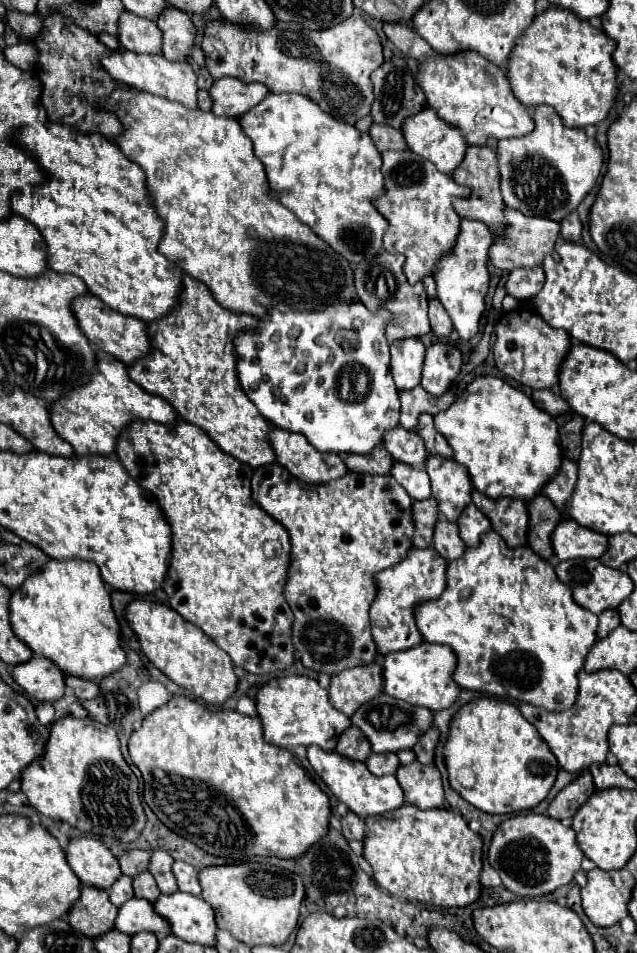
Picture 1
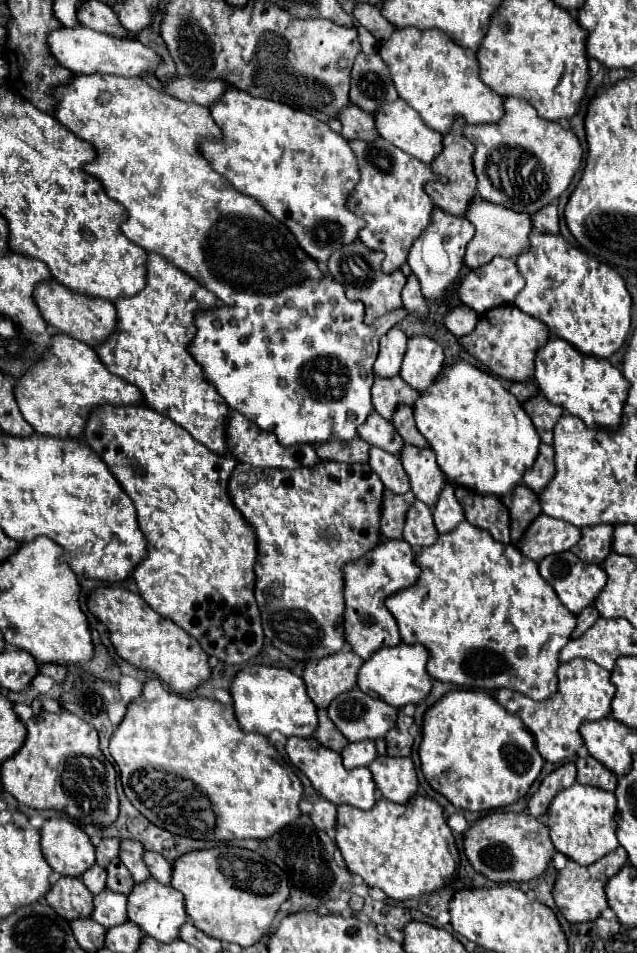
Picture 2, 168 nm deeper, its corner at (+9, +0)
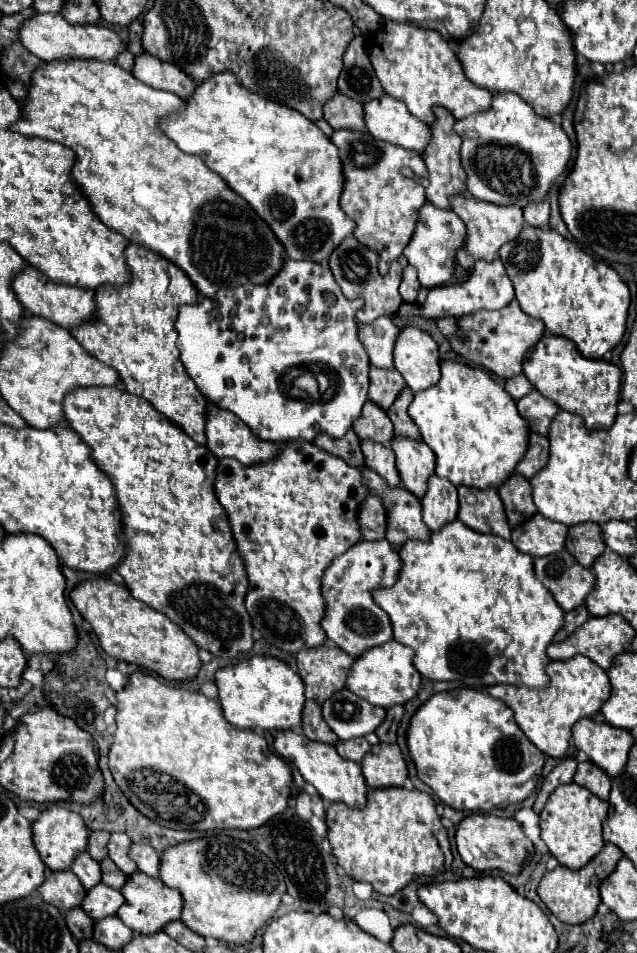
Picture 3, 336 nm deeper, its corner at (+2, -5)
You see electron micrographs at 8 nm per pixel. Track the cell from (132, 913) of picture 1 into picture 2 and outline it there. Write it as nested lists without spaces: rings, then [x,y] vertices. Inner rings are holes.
[[[103,891],[95,895],[95,909],[91,915],[99,925],[103,927],[117,927],[121,923],[127,923],[127,897],[115,891]]]

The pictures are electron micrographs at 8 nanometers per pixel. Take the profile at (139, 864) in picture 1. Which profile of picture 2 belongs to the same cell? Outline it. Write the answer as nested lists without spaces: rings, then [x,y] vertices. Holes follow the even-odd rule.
[[[111,837],[111,839],[103,839],[99,847],[95,847],[97,851],[97,865],[107,867],[113,859],[117,859],[117,851],[121,849],[121,841]]]

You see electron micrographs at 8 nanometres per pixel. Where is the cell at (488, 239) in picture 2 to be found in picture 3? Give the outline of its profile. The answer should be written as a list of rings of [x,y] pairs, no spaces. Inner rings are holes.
[[[460,192],[452,196],[452,210],[460,216],[460,220],[466,224],[466,240],[456,254],[456,259],[462,268],[469,271],[476,260],[496,260],[498,250],[508,240],[514,240],[518,232],[524,228],[522,208],[520,206],[496,206],[492,202],[476,200],[474,196],[466,198],[466,192]]]

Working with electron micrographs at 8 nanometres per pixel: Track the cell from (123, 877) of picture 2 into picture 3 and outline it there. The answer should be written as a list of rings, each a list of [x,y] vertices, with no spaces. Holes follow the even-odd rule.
[[[110,858],[100,860],[100,870],[102,870],[102,882],[104,882],[106,886],[116,888],[116,890],[120,890],[120,888],[124,886],[126,874],[120,872],[120,870],[116,868],[116,864],[114,864]]]

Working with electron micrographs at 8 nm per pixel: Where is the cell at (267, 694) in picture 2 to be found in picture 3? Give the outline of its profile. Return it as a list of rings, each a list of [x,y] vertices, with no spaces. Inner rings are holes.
[[[252,656],[228,664],[214,674],[218,686],[218,700],[224,710],[224,718],[236,728],[248,730],[296,730],[300,732],[302,706],[304,706],[304,682],[282,660],[272,656]]]

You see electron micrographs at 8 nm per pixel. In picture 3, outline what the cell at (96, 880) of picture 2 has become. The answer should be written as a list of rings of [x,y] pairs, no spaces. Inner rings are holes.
[[[82,852],[80,856],[76,856],[76,862],[70,868],[82,882],[82,886],[88,890],[92,886],[96,886],[100,882],[100,864],[96,860],[92,860],[86,852]]]

